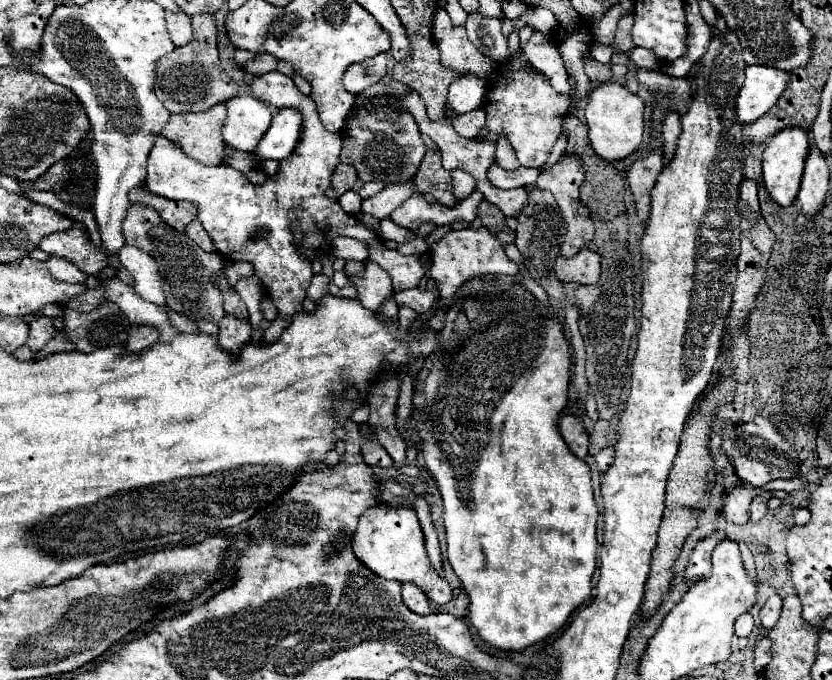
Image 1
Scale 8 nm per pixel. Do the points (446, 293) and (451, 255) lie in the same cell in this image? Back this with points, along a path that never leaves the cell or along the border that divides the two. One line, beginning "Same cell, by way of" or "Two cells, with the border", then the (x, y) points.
Same cell, by way of (450, 280), (449, 267)

